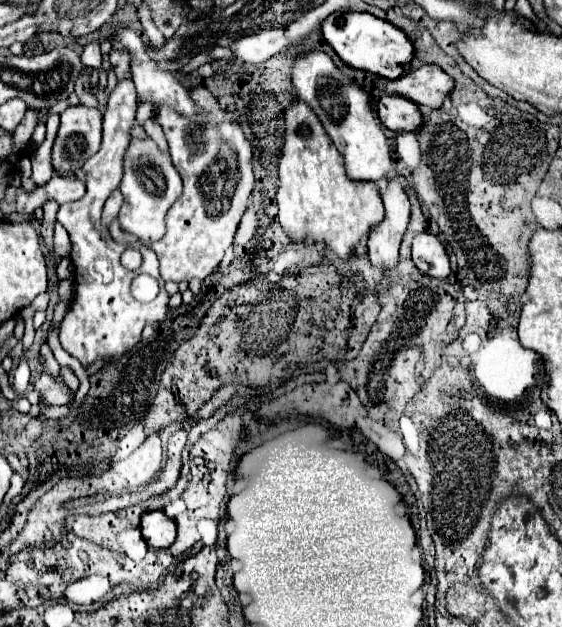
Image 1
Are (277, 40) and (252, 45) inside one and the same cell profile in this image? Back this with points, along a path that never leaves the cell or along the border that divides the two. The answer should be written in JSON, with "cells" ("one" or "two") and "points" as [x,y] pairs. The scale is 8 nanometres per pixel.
{"cells":"one","points":[[278,43]]}

